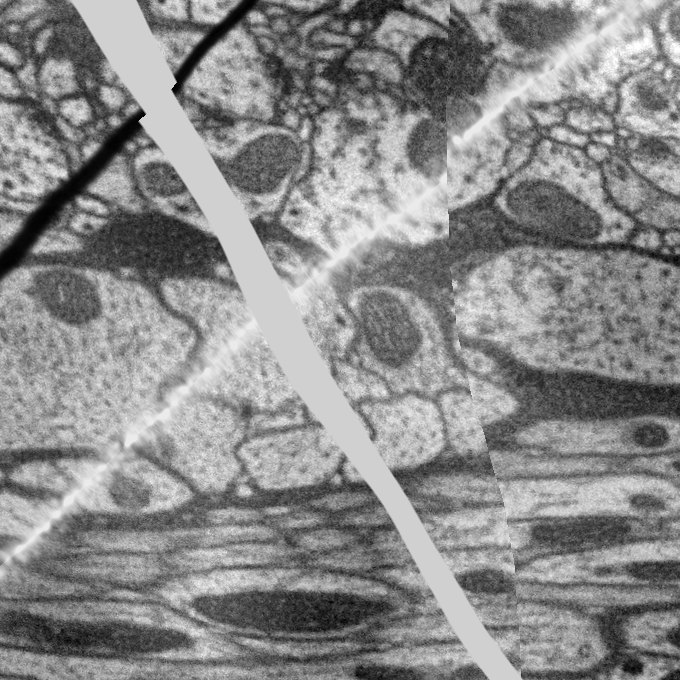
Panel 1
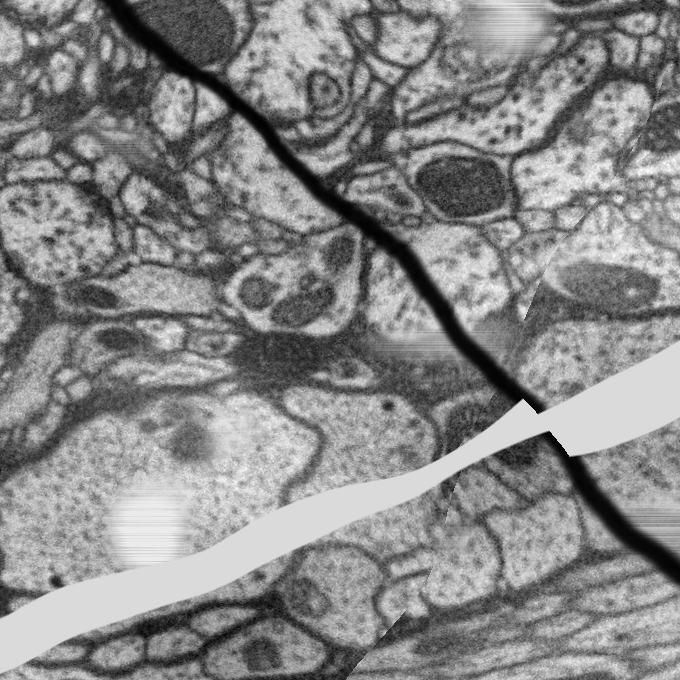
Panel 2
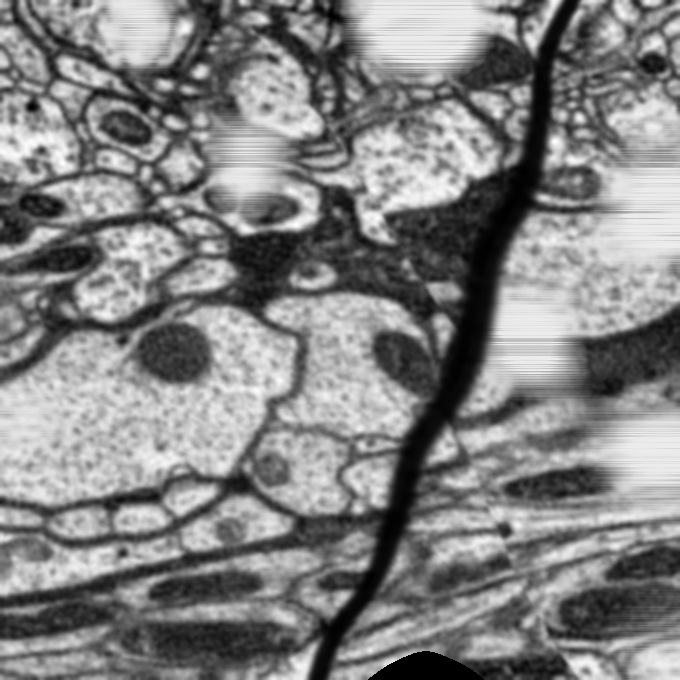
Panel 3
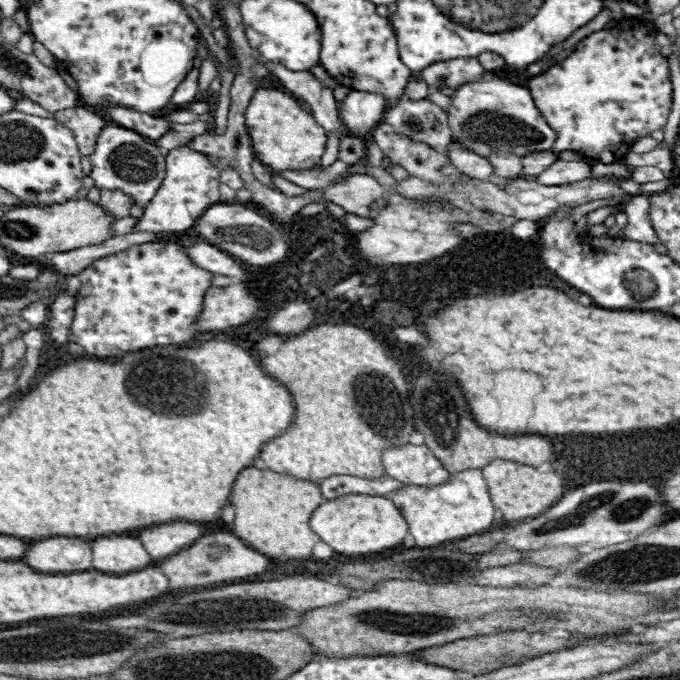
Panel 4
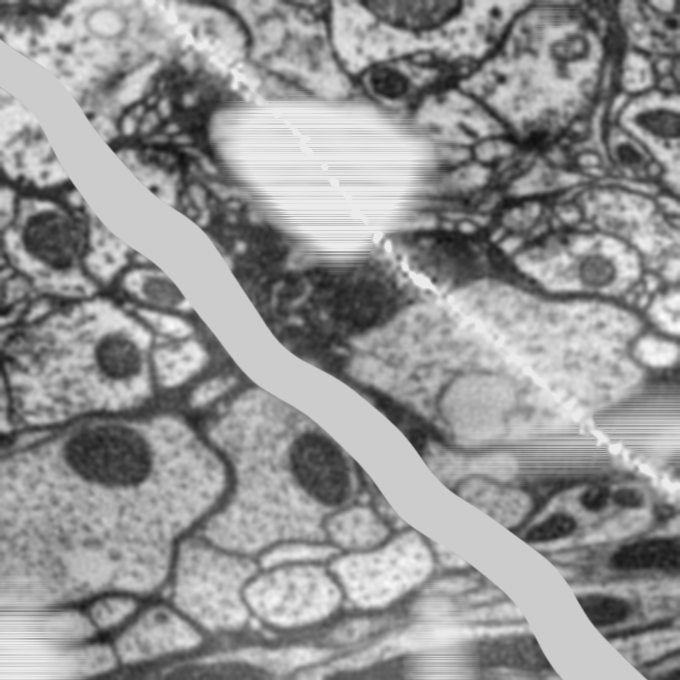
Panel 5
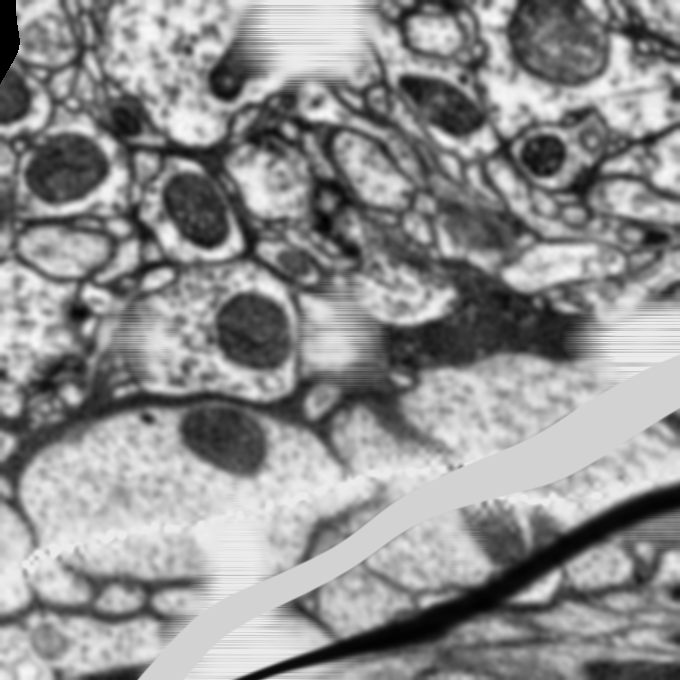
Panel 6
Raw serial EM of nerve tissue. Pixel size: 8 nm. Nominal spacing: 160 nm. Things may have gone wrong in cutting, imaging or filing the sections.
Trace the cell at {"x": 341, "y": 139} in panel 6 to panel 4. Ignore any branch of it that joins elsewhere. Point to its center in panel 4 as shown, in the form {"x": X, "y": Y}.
{"x": 283, "y": 137}

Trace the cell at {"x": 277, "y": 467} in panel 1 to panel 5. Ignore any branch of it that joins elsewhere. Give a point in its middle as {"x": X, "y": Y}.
{"x": 291, "y": 597}

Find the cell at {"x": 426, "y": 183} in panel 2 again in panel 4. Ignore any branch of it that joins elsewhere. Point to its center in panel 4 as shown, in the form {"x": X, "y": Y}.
{"x": 484, "y": 116}

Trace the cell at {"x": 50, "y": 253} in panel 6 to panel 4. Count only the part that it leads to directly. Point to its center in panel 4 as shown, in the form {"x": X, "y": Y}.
{"x": 30, "y": 232}

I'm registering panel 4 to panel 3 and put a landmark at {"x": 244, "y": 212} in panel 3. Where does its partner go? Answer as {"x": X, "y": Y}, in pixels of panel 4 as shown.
{"x": 242, "y": 244}

